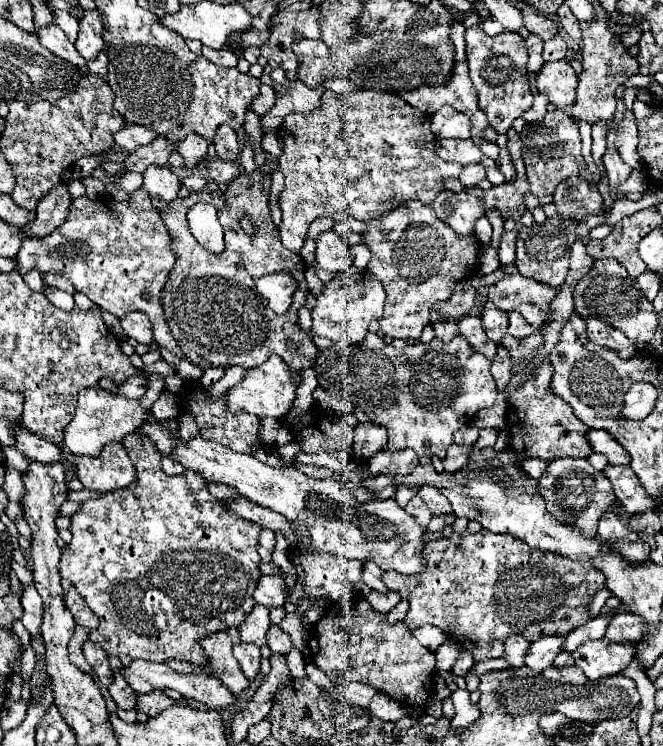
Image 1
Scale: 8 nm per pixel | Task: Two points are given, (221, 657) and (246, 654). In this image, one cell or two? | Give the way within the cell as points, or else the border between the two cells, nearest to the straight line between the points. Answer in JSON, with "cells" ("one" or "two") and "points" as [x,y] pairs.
{"cells":"two","points":[[242,641],[240,644],[233,646],[232,653],[241,665],[246,679],[252,681]]}

